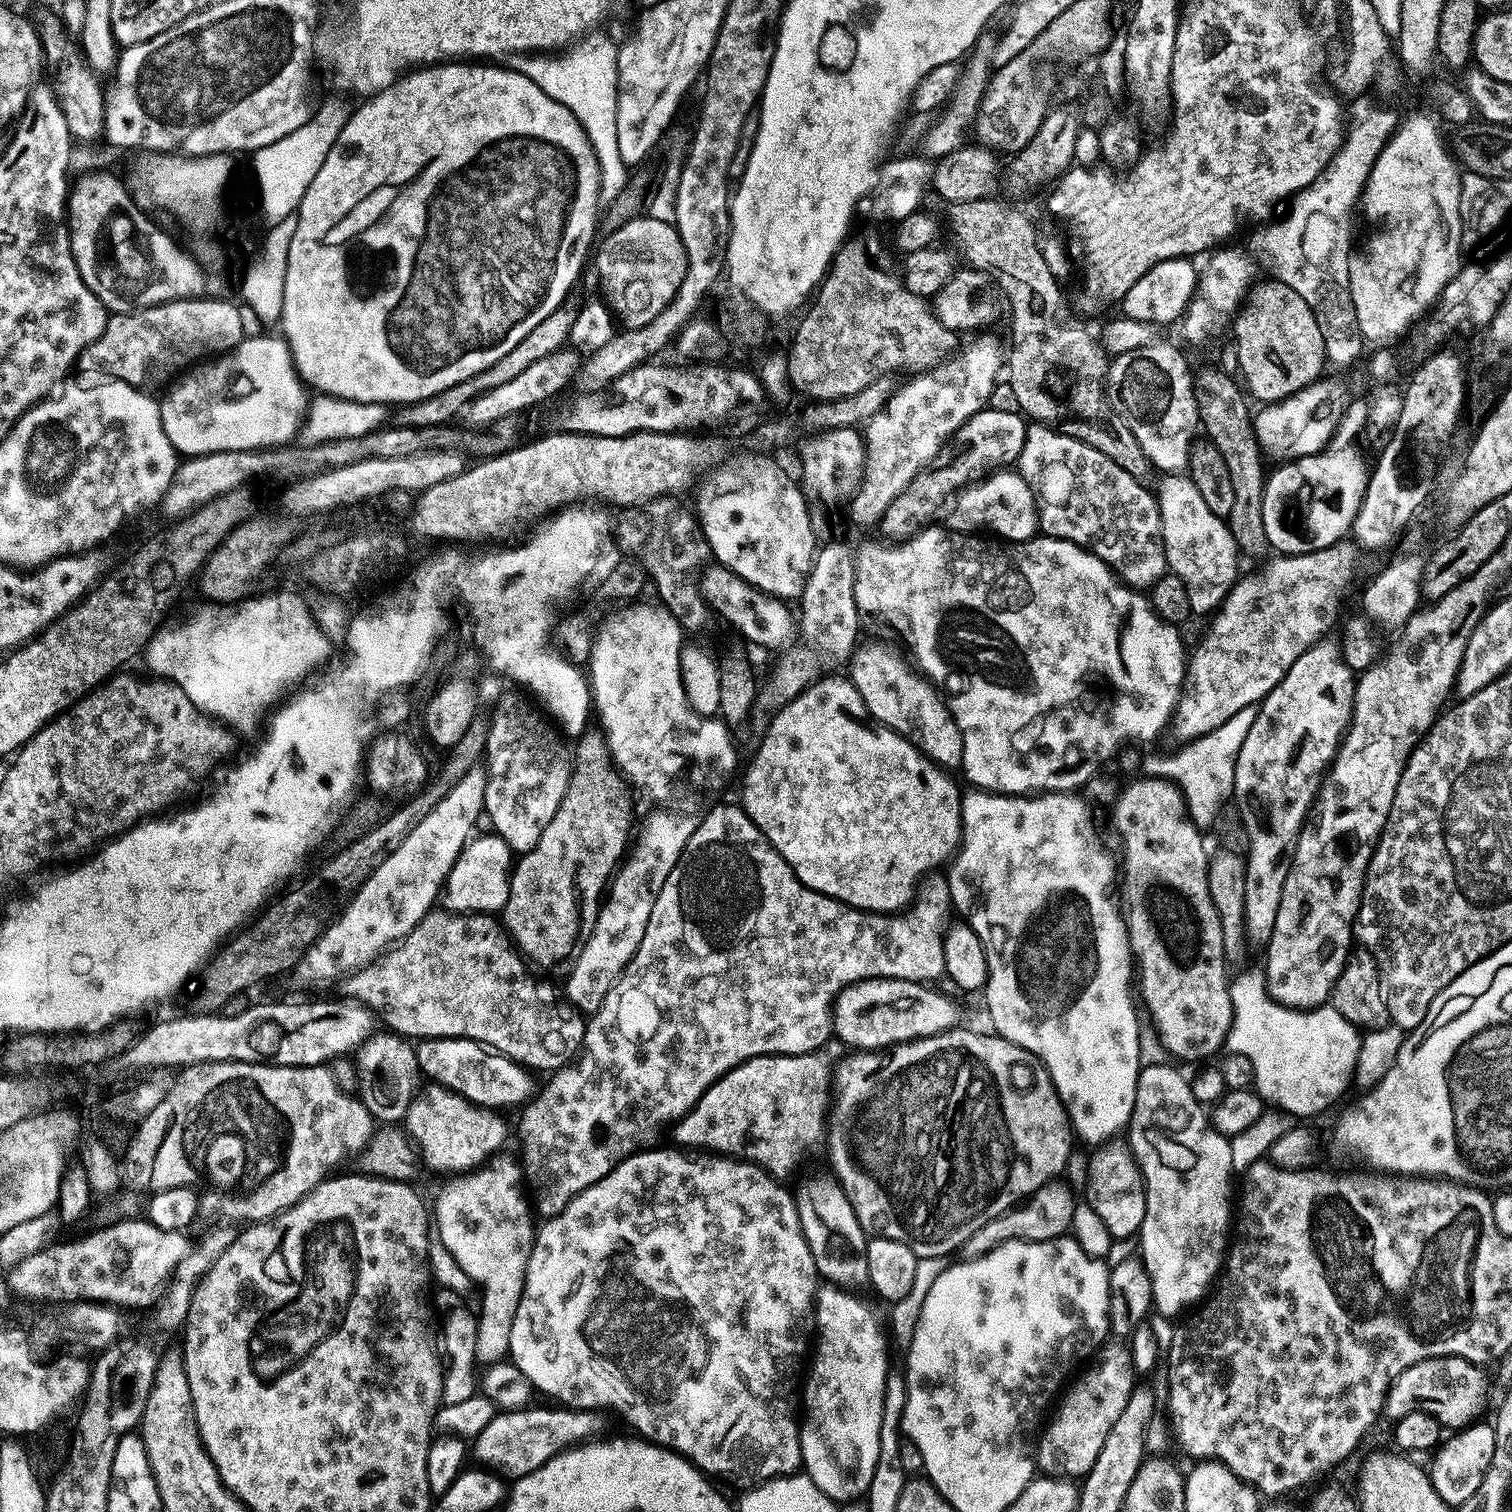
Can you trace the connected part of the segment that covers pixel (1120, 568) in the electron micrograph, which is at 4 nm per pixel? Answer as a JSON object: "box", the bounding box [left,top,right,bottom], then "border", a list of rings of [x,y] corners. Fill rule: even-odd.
{"box":[1018,426,1168,590],"border":[[[1052,426],[1029,427],[1018,459],[1018,471],[1036,497],[1039,512],[1039,531],[1045,536],[1069,540],[1094,553],[1107,564],[1125,584],[1148,590],[1168,571],[1164,561],[1164,538],[1162,518],[1157,497],[1143,488],[1118,462],[1110,462],[1102,450],[1094,450],[1086,442],[1066,435]]]}

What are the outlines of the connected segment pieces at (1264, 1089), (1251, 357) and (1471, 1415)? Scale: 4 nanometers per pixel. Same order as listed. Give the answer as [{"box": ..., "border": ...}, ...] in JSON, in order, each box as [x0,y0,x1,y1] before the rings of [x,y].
[{"box":[1226,966,1361,1116],"border":[[[1244,966],[1239,969],[1240,972],[1231,977],[1230,980],[1230,998],[1232,999],[1232,1025],[1228,1031],[1228,1038],[1226,1041],[1226,1048],[1228,1052],[1237,1052],[1246,1058],[1250,1058],[1250,1062],[1254,1066],[1254,1074],[1256,1079],[1254,1081],[1254,1088],[1259,1093],[1261,1099],[1267,1102],[1273,1109],[1279,1110],[1281,1113],[1287,1114],[1289,1112],[1292,1116],[1316,1116],[1319,1112],[1324,1111],[1330,1104],[1334,1103],[1340,1095],[1348,1088],[1348,1083],[1353,1083],[1353,1072],[1355,1070],[1355,1063],[1358,1062],[1358,1052],[1361,1040],[1361,1033],[1353,1026],[1349,1020],[1342,1018],[1342,1014],[1338,1014],[1338,1010],[1334,1010],[1330,1006],[1289,1006],[1280,1004],[1279,1001],[1272,999],[1268,994],[1268,982],[1264,974],[1263,967],[1256,966],[1256,968],[1248,968]]]},{"box":[1234,278,1325,401],"border":[[[1269,278],[1265,284],[1260,282],[1253,287],[1235,317],[1234,332],[1235,328],[1236,364],[1244,375],[1243,387],[1253,401],[1284,400],[1325,375],[1324,343],[1318,318],[1314,318],[1314,310],[1306,306],[1306,301],[1281,280]]]},{"box":[1383,1356,1488,1430],"border":[[[1461,1356],[1426,1358],[1398,1374],[1384,1398],[1383,1415],[1395,1422],[1411,1412],[1425,1412],[1437,1417],[1445,1429],[1460,1430],[1477,1419],[1476,1411],[1488,1392],[1484,1372],[1481,1365],[1472,1364]]]}]

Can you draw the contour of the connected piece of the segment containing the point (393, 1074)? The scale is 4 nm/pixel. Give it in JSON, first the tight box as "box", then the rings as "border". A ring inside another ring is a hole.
{"box":[354,1031,422,1126],"border":[[[391,1031],[374,1034],[368,1041],[360,1045],[355,1053],[354,1061],[360,1072],[359,1095],[368,1107],[373,1121],[385,1120],[385,1125],[392,1126],[403,1121],[404,1115],[422,1087],[422,1073],[418,1066],[416,1049],[405,1037]],[[409,1044],[409,1045],[408,1045]],[[421,1080],[421,1081],[420,1081]]]}

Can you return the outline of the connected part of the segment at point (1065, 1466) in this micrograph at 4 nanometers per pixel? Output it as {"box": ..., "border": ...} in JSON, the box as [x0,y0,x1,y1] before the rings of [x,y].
{"box":[1036,1346,1138,1478],"border":[[[1124,1346],[1110,1349],[1089,1372],[1078,1376],[1071,1381],[1072,1389],[1070,1384],[1059,1397],[1038,1441],[1036,1463],[1041,1473],[1050,1476],[1080,1478],[1091,1470],[1106,1434],[1117,1421],[1118,1414],[1125,1409],[1126,1402],[1138,1384],[1129,1349]]]}

